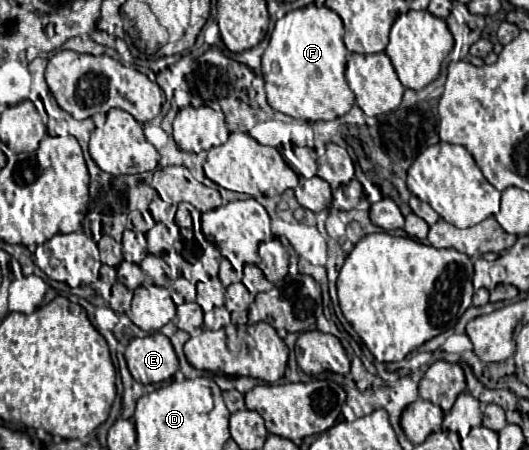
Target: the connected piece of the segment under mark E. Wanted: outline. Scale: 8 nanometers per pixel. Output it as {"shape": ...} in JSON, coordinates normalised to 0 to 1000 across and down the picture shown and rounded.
{"shape":[[[302,736],[276,744],[272,753],[250,753],[234,793],[250,838],[272,856],[314,847],[336,824],[325,762]]]}

